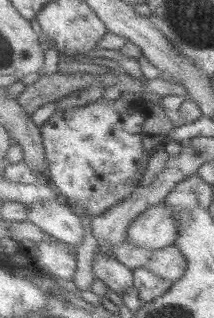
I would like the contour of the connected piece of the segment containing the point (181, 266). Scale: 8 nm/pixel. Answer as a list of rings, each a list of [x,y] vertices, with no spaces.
[[[175,244],[154,250],[146,267],[173,283],[179,283],[186,276],[189,260],[179,244]]]

